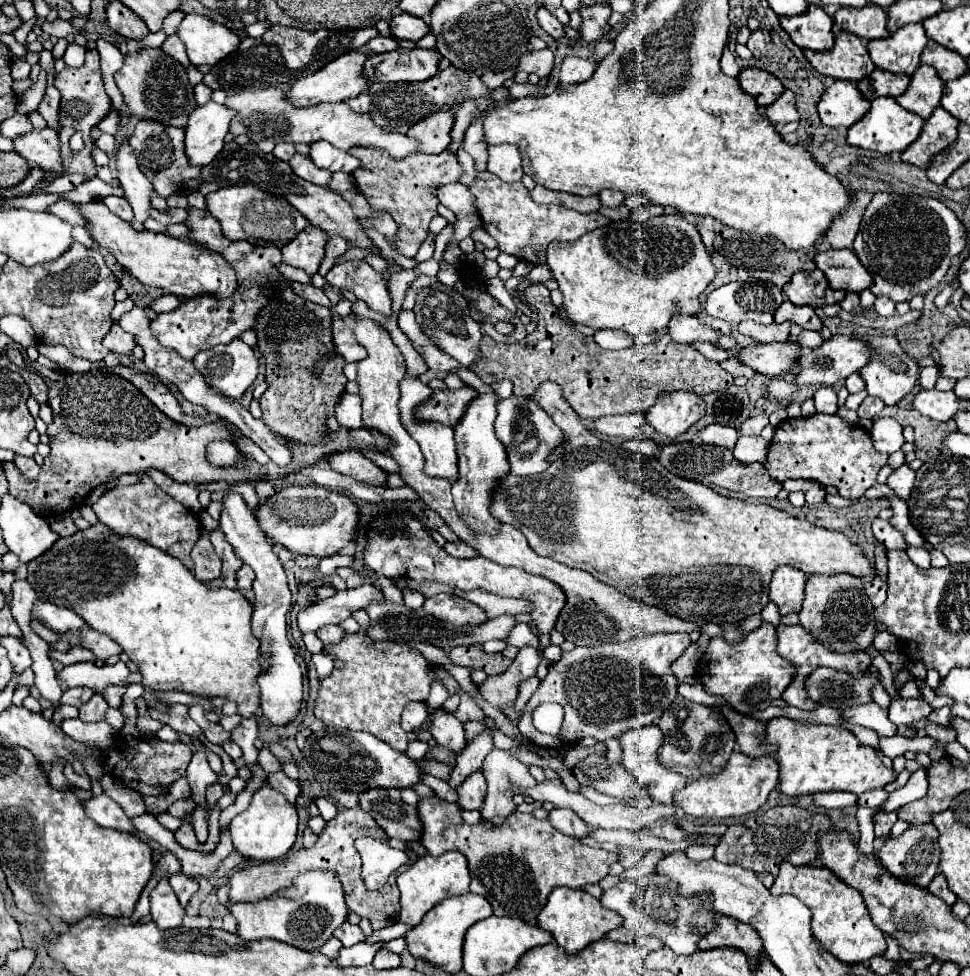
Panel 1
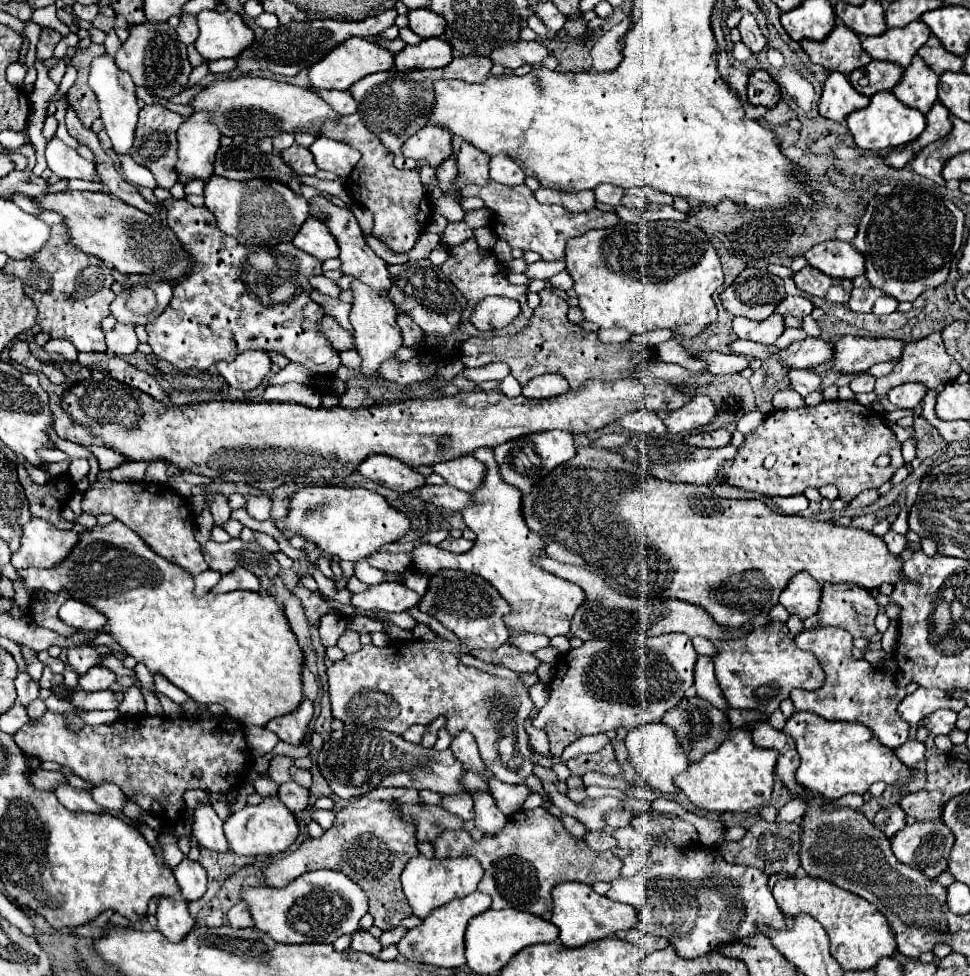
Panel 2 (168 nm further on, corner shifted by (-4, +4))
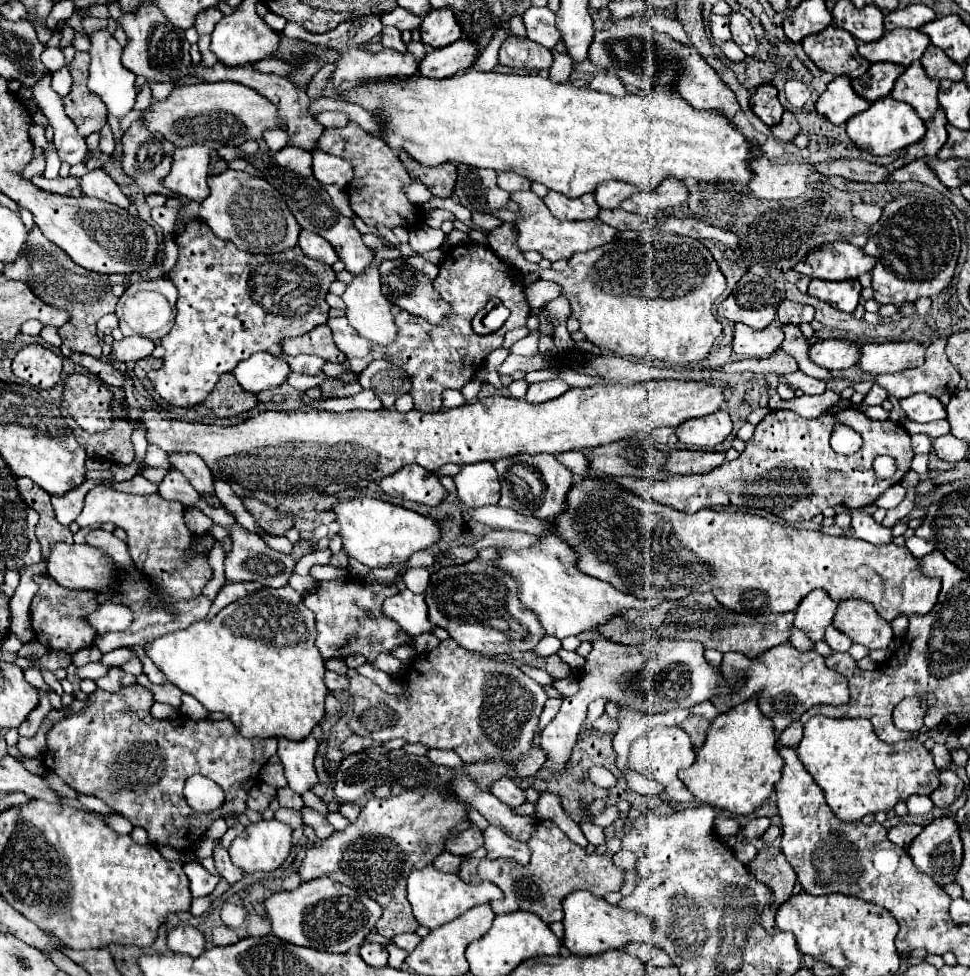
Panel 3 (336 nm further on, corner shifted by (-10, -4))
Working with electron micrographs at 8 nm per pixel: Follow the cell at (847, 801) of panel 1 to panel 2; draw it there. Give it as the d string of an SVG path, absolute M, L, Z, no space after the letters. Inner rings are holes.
M796 797L792 801L788 801L780 811L778 811L778 817L776 817L776 823L782 823L782 821L790 821L790 823L798 823L800 817L804 815L804 803L802 803L802 797Z

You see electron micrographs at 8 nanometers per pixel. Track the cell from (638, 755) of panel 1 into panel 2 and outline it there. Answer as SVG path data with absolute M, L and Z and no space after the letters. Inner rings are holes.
M646 723L646 725L632 729L626 735L624 743L626 743L628 755L630 755L630 763L650 783L652 789L656 789L660 793L678 791L674 785L674 777L688 767L688 757L686 757L684 749L680 749L680 743L676 741L676 733L672 733L672 729L668 729L664 723Z

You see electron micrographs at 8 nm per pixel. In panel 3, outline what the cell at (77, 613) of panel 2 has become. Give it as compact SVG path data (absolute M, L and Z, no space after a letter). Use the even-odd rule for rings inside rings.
M104 601L94 613L86 615L86 623L100 635L124 631L132 623L132 611L126 605L118 605L118 601Z

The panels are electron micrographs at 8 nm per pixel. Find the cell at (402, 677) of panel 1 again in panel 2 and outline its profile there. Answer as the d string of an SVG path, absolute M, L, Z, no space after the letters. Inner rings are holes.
M436 637L434 641L398 641L380 649L376 645L362 647L358 653L346 655L342 661L336 661L328 669L328 685L330 685L330 703L332 715L344 723L364 725L372 729L384 729L396 735L402 735L410 725L430 725L436 717L446 717L446 731L456 737L460 729L468 729L478 743L480 755L486 767L500 781L526 781L532 775L528 735L524 731L524 723L534 709L528 687L516 679L502 679L474 667L468 667L460 661L462 649L444 639Z

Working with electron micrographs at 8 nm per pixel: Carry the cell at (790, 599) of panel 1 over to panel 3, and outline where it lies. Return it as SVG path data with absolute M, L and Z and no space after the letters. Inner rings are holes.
M814 589L800 601L798 609L794 611L794 627L802 629L812 641L820 641L824 639L824 629L832 623L834 611L836 603L828 597L828 593Z

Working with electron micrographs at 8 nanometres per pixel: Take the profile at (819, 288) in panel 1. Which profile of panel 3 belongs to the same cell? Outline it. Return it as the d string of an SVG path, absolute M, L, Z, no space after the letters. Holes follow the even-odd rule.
M812 279L808 285L808 295L840 309L846 313L852 313L858 307L860 301L860 291L862 285L858 279L854 281L822 281L822 279Z

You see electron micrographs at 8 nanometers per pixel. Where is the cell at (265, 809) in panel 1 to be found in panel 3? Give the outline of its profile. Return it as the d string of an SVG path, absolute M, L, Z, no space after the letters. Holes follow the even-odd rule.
M278 819L248 825L228 847L234 865L246 873L278 869L292 849L292 827Z

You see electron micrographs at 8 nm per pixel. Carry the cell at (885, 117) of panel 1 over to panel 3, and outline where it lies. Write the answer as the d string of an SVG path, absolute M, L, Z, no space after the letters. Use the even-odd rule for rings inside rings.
M888 95L884 99L874 101L870 109L866 109L864 113L854 115L846 123L846 131L858 149L870 151L872 155L890 155L890 153L902 151L908 145L918 143L926 135L926 125L910 105L896 101L894 97Z

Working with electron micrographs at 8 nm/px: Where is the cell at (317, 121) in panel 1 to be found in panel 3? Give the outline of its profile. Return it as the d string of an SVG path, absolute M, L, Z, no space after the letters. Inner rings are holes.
M220 81L220 83L196 83L196 85L178 85L172 89L172 93L164 99L164 101L154 101L154 105L150 105L150 111L144 115L144 119L148 121L148 129L154 129L158 133L162 133L168 141L172 141L176 147L182 145L210 145L210 149L218 151L224 145L244 145L248 139L262 139L262 133L268 129L282 129L282 117L278 115L278 109L272 101L268 101L266 97L262 97L258 91L240 85L240 83L228 83L228 81Z

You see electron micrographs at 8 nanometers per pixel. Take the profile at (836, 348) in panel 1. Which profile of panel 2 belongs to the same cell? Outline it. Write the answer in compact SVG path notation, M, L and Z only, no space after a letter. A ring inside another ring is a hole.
M844 335L834 343L834 369L840 373L864 373L876 363L900 359L904 343L900 339L870 339L870 337L852 337Z

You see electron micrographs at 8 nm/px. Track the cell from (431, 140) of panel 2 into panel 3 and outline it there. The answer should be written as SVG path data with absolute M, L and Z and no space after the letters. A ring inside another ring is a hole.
M406 151L398 153L398 157L402 159L408 173L412 177L420 179L432 191L432 195L450 197L450 193L454 191L454 183L456 183L456 165L454 163L440 163L436 167L428 167L428 165L414 161Z

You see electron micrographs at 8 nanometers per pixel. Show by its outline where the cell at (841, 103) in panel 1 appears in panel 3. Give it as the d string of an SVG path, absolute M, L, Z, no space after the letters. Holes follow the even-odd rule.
M834 77L826 91L820 95L816 109L822 117L832 121L834 125L842 125L854 115L866 111L872 103L858 97L850 85L850 77Z

